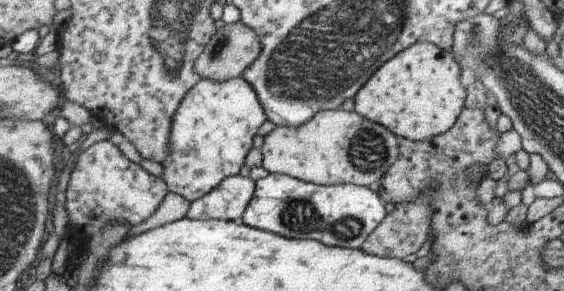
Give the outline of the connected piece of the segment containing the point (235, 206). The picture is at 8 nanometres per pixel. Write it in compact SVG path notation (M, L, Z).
M234 175L227 177L219 187L201 199L192 202L186 217L189 219L225 219L237 221L242 219L249 203L255 195L256 181L251 177Z

